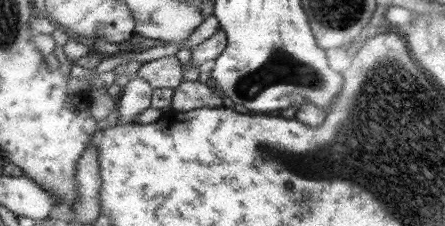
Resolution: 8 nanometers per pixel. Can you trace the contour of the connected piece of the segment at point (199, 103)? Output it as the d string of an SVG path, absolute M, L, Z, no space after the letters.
M181 81L172 93L172 109L188 112L197 108L222 107L220 97L214 95L210 87L200 81Z

